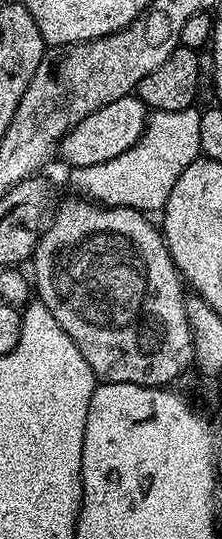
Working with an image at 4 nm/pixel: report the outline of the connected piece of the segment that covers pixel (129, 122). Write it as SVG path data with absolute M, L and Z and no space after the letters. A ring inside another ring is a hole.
M127 95L104 105L79 122L60 140L58 153L71 168L102 164L121 156L136 144L147 123L148 108L135 95Z

